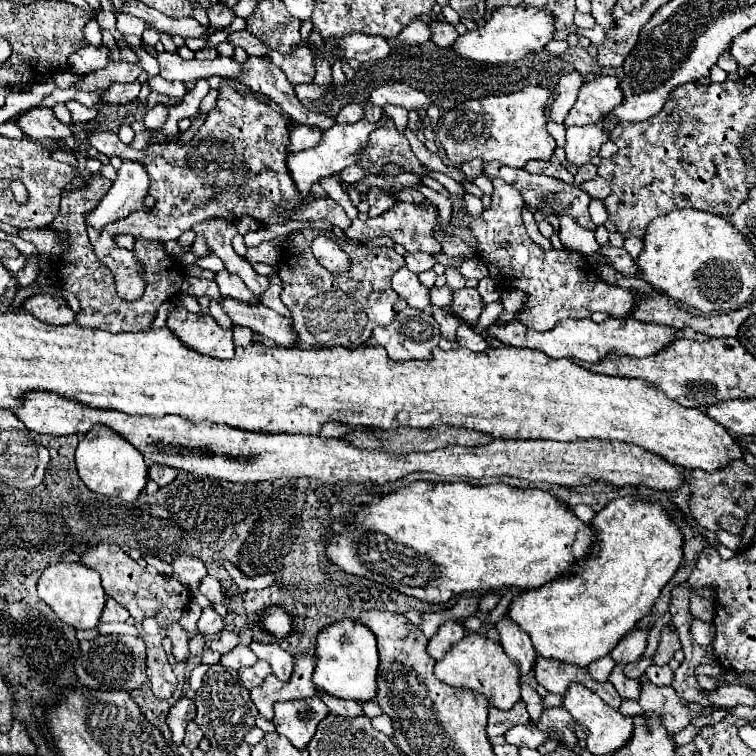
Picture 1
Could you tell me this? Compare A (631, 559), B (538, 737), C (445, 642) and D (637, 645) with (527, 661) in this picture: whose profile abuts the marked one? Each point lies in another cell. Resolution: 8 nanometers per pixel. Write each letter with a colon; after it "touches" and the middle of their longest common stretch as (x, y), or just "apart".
A: touches (523, 632)
B: apart
C: apart
D: apart

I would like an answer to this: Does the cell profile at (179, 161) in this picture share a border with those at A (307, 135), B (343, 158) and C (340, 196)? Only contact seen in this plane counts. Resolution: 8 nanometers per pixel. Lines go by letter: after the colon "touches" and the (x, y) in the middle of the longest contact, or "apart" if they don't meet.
A: touches (286, 142)
B: touches (292, 179)
C: touches (341, 207)

